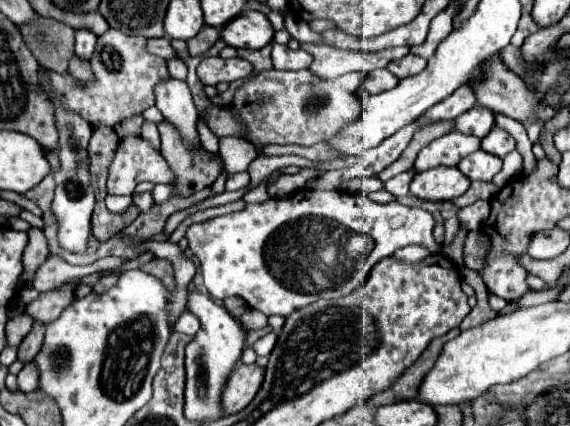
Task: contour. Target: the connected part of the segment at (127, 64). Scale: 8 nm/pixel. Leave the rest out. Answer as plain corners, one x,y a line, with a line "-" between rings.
109,29
111,35
101,35
95,45
95,53
91,57
91,69
95,71
95,83
87,83
87,89
71,83
71,77
59,77
57,73
51,73
51,85
57,93
63,95
63,105
71,111
77,111
83,119
87,119
91,125
95,123
107,123
115,125
117,121
137,115
143,109
155,105
153,97
153,85
159,79
169,77
165,59
161,59
161,71
159,71
159,57
149,55
145,51
145,37
133,37
125,35
119,29

